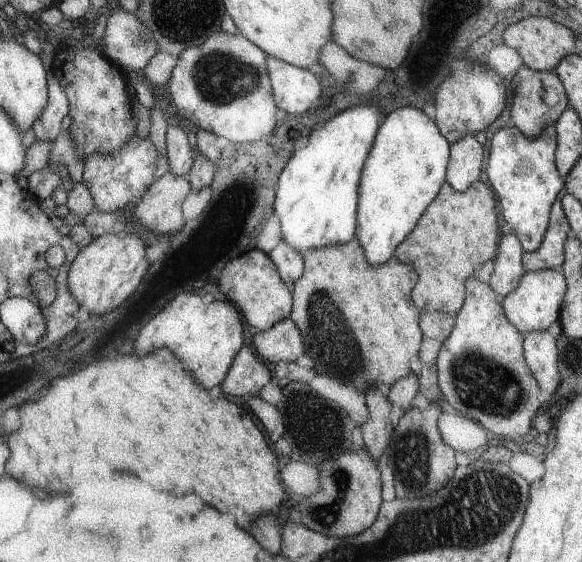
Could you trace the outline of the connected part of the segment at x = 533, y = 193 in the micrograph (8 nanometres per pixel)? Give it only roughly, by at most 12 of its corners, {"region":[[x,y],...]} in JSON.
{"region":[[496,127],[485,174],[523,251],[563,188],[556,128]]}

